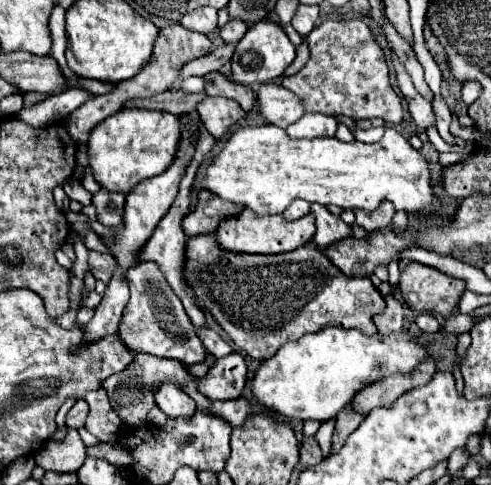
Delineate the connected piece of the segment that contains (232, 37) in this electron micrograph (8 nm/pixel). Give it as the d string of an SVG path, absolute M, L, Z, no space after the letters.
M228 20L228 24L220 28L220 38L222 38L224 42L236 44L236 42L240 42L240 38L246 34L246 30L248 30L248 24L246 24L246 22Z

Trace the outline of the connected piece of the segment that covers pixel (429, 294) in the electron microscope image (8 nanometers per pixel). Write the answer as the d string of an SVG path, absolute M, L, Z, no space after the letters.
M410 262L400 274L398 290L416 314L434 312L440 316L450 316L466 288L458 278L446 276L430 266Z

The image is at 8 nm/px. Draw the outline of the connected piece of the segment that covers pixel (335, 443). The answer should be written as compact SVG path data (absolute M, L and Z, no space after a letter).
M346 406L338 416L336 416L336 430L332 436L332 450L330 454L340 452L340 448L344 446L346 438L360 426L364 418L360 414L352 414L352 406Z

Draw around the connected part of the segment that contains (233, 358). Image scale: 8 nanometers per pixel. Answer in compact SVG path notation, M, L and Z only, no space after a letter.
M232 352L220 360L208 370L208 374L198 380L198 390L214 400L236 400L242 394L242 388L246 384L246 362L242 360L242 354Z

